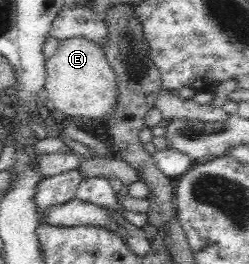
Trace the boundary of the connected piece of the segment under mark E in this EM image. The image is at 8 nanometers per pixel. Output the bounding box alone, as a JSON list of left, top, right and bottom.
[45,37,116,120]

